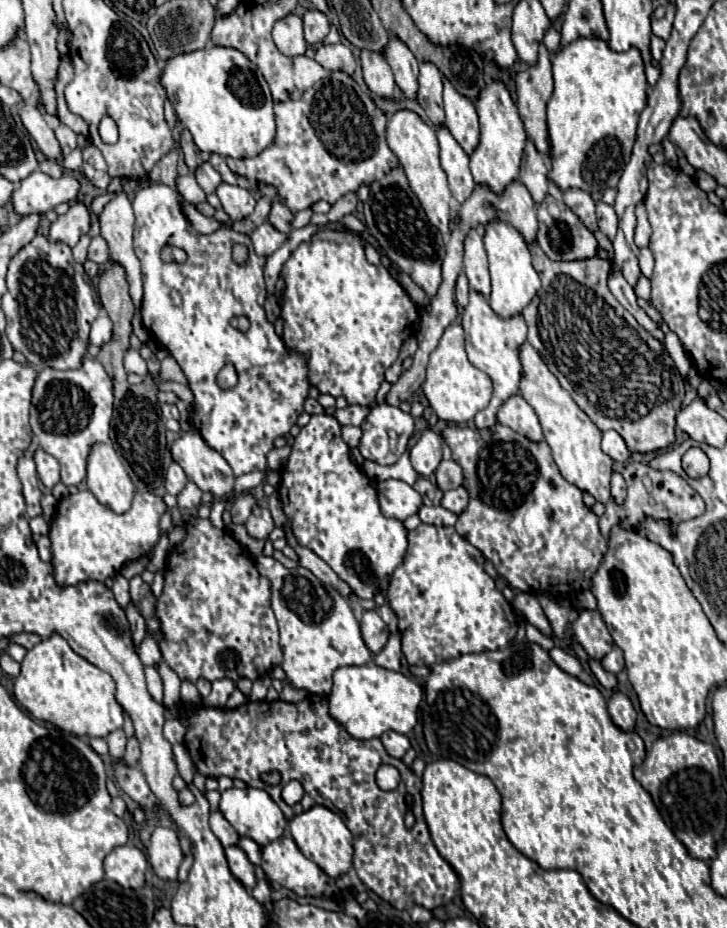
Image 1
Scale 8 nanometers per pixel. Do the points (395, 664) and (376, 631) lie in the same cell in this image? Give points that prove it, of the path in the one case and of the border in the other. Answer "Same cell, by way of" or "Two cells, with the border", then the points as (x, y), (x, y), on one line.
Two cells, with the border (373, 656), (375, 654), (378, 654), (386, 646), (386, 643), (389, 641), (391, 634)

